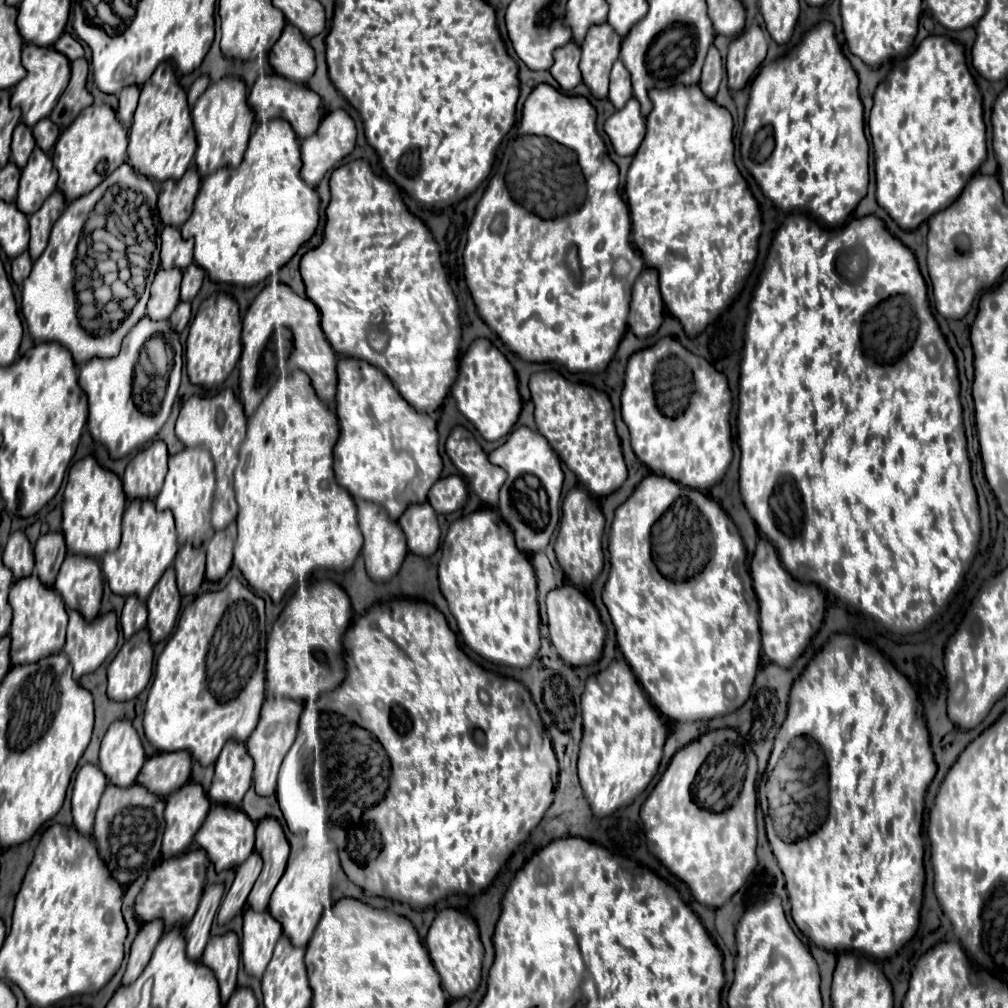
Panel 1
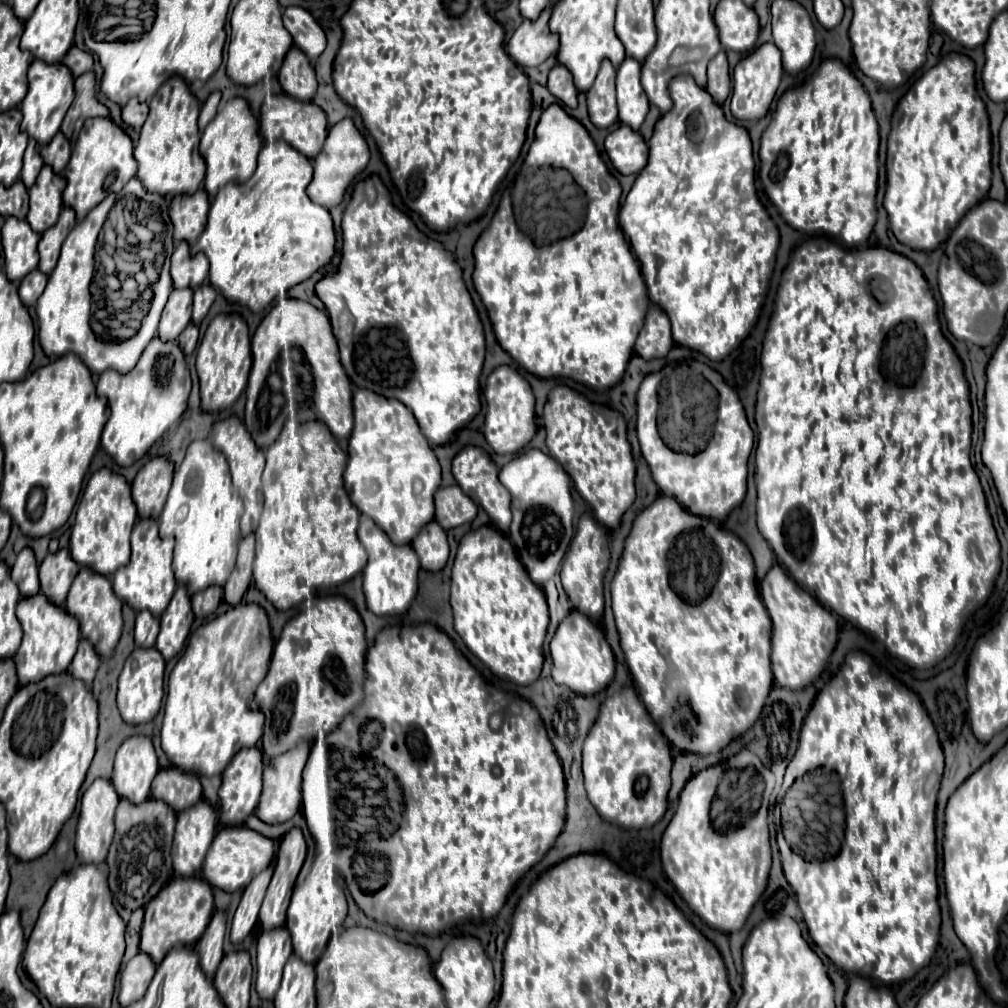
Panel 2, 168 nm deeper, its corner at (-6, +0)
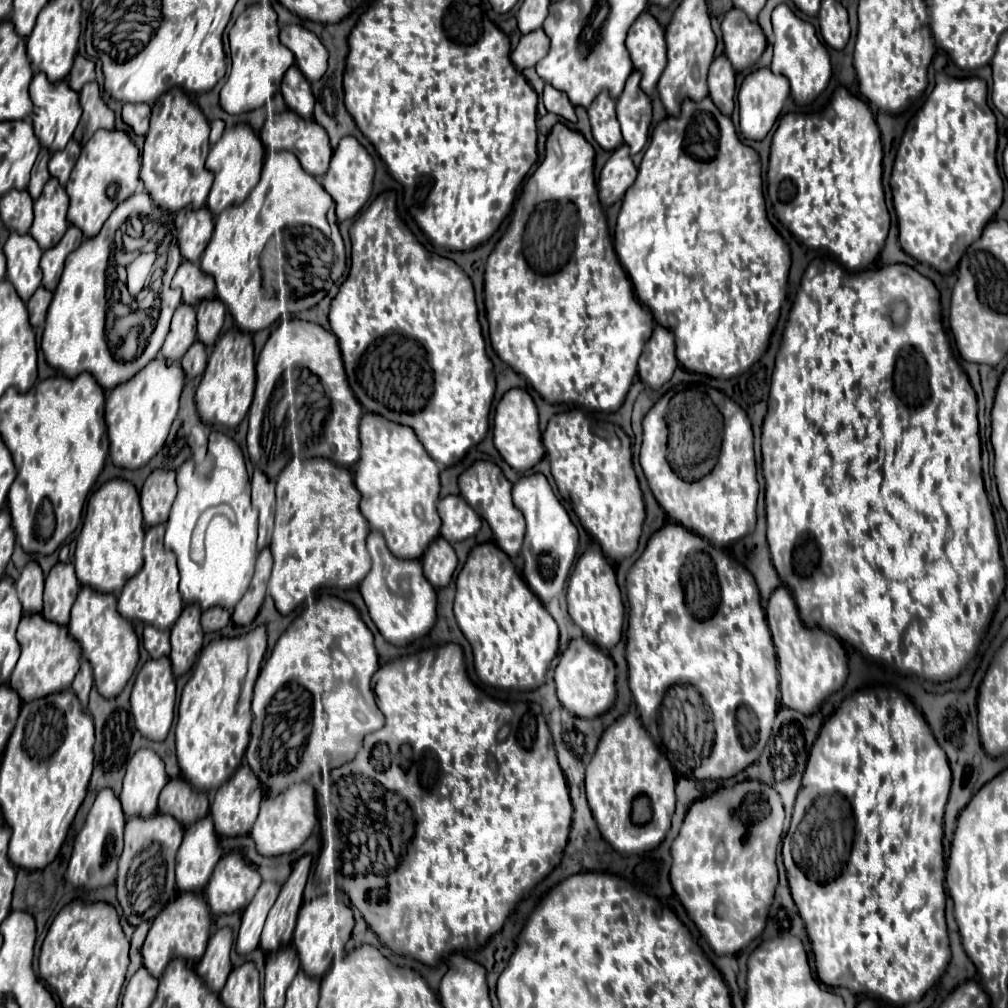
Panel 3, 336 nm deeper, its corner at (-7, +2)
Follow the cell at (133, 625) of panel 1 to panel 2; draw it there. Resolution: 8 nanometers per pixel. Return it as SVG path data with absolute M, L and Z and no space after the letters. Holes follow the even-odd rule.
M138 613L134 625L134 641L138 647L154 647L158 635L158 619L150 613Z

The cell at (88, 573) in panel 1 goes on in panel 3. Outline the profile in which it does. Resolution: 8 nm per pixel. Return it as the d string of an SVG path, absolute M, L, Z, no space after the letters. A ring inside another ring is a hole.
M81 587L67 627L69 635L79 641L83 657L91 663L95 685L105 699L115 699L125 689L139 661L139 641L133 625L127 623L127 619L119 619L115 603L117 599L111 593L99 593L91 587Z

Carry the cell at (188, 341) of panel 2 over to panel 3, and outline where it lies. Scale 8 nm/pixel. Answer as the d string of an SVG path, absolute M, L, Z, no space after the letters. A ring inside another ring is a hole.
M195 341L191 351L187 351L187 355L181 359L181 367L187 379L195 379L205 371L207 365L207 349L203 347L203 343Z

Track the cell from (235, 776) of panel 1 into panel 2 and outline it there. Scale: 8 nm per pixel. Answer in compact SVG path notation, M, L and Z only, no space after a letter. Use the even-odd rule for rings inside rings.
M258 747L240 749L222 773L222 785L218 789L220 797L220 823L222 825L244 825L246 817L256 809L262 791L262 751Z

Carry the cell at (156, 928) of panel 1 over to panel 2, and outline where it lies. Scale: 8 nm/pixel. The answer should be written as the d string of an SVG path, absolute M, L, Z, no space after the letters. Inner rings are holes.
M140 951L136 957L132 957L126 965L126 969L122 971L122 989L120 989L120 1005L128 1007L130 1003L138 1001L144 997L152 977L156 971L156 963L152 961L152 957L144 951Z

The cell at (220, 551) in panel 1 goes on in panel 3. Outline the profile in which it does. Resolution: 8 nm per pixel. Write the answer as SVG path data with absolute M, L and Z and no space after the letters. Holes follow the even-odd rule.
M263 549L257 557L257 567L255 567L251 587L249 587L247 595L235 607L235 613L233 613L235 625L247 627L257 617L257 613L265 601L265 595L267 595L267 583L271 577L271 569L273 569L273 555L269 549Z

